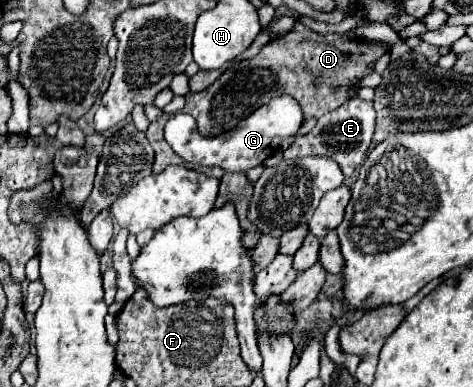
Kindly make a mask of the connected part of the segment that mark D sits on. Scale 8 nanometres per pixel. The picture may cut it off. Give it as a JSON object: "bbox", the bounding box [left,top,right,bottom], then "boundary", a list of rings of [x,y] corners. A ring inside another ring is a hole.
{"bbox":[182,22,386,136],"boundary":[[[298,22],[294,24],[294,28],[286,34],[286,36],[278,36],[274,40],[270,40],[254,58],[250,60],[242,60],[236,62],[234,66],[230,66],[212,86],[208,86],[202,92],[188,92],[186,94],[186,106],[182,108],[182,112],[192,114],[198,122],[198,130],[202,136],[218,136],[226,130],[232,130],[240,120],[244,120],[250,112],[254,112],[256,108],[260,108],[264,102],[268,102],[274,94],[282,94],[282,92],[290,92],[302,106],[304,112],[304,120],[310,116],[324,116],[326,112],[334,110],[336,106],[340,106],[342,102],[346,102],[348,98],[354,96],[356,92],[356,80],[360,80],[362,76],[370,74],[370,64],[382,56],[386,50],[384,48],[366,48],[362,40],[356,38],[344,38],[342,34],[316,34],[310,28],[302,28]],[[334,86],[340,88],[338,96],[332,92]]]}

